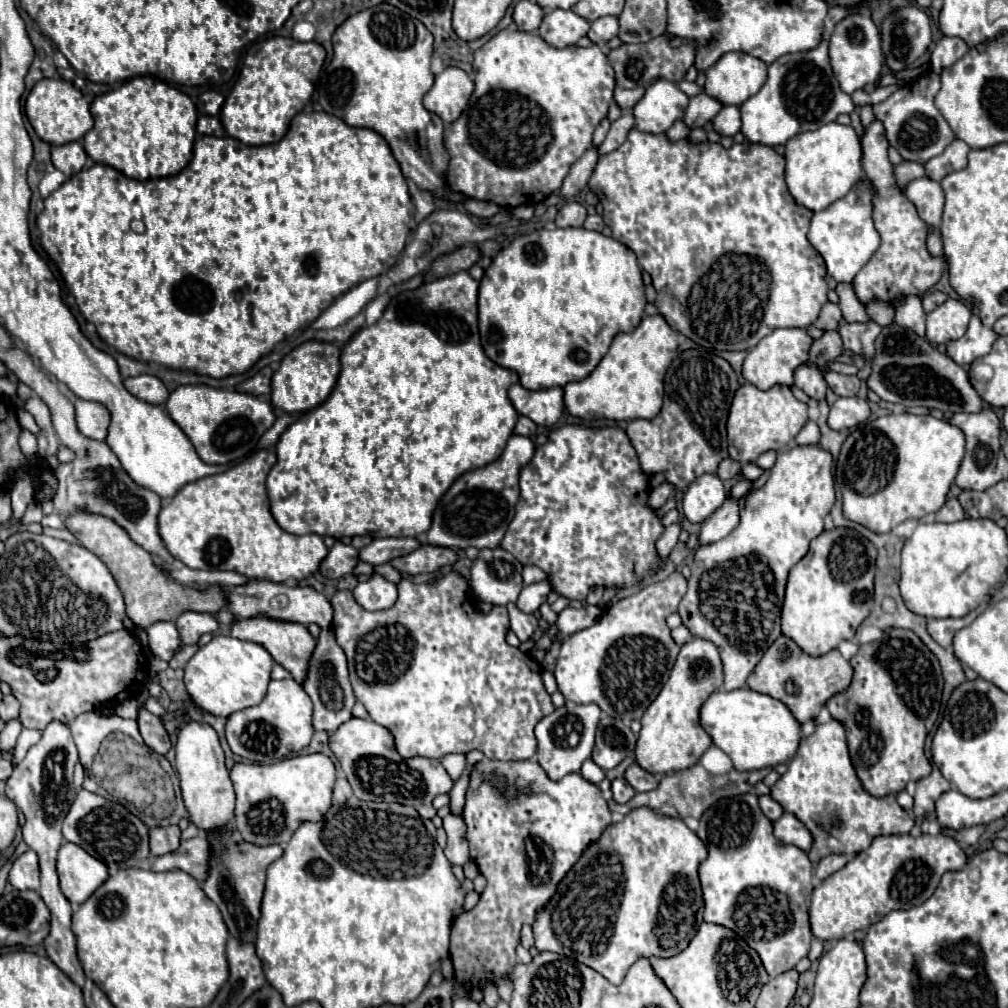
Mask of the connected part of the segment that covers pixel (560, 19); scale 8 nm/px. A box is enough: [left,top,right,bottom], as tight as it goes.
[539,10,589,48]

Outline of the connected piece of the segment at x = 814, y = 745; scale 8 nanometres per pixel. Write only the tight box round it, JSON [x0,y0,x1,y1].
[771,720,915,864]

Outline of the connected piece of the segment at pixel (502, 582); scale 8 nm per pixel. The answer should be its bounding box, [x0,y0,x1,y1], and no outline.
[471,548,523,606]

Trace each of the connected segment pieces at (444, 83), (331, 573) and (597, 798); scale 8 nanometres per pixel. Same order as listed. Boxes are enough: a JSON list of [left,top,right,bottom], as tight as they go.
[[423,66,473,122],[319,542,359,580],[451,760,611,990]]

